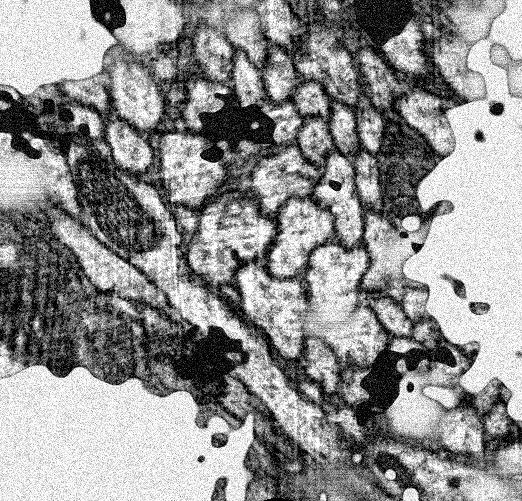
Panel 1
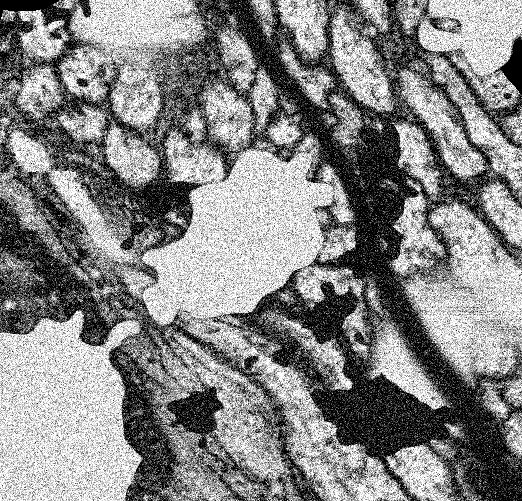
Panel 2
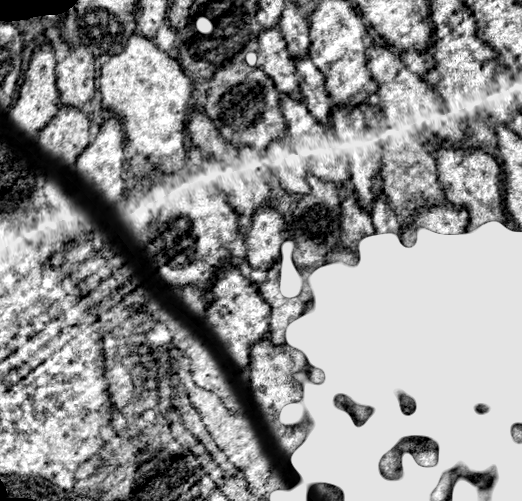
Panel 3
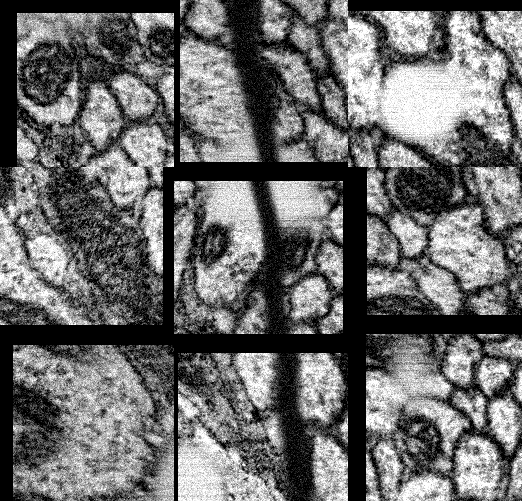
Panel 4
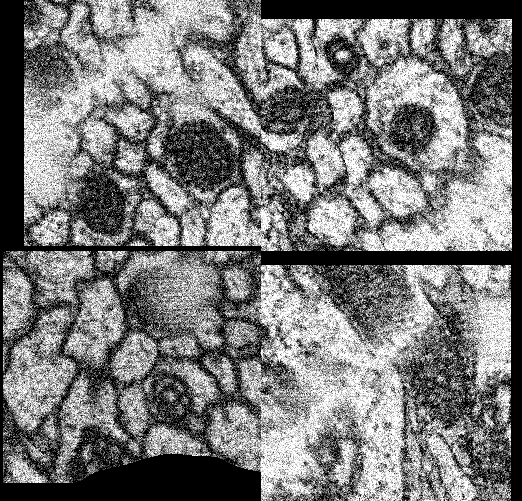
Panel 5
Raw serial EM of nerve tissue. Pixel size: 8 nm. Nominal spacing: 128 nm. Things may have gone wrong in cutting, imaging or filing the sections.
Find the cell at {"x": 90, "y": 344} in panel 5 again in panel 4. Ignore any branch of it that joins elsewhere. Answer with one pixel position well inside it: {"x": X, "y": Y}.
{"x": 317, "y": 383}

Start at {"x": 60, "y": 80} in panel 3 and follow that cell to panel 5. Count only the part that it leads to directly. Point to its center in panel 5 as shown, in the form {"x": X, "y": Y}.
{"x": 343, "y": 107}

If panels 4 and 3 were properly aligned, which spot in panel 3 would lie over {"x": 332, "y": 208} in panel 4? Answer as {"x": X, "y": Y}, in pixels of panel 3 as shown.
{"x": 356, "y": 188}

